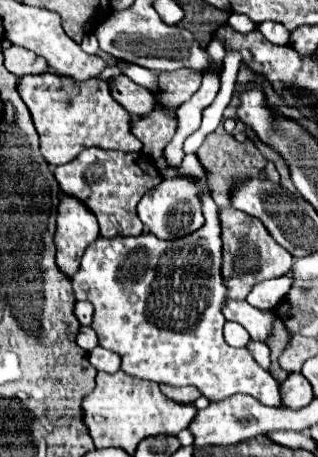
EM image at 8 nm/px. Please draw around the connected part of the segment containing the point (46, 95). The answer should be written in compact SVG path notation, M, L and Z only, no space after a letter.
M52 71L42 75L22 77L18 91L28 105L36 131L40 135L40 151L50 165L64 165L72 161L82 147L114 149L124 153L140 153L142 141L132 135L132 115L112 97L106 79L92 77L88 81L74 81Z

